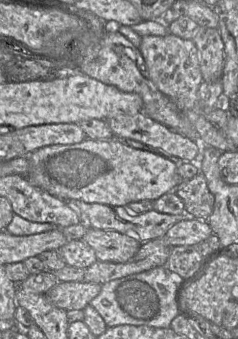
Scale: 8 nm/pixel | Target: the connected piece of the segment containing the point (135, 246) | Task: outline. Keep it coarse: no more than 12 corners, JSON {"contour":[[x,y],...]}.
{"contour":[[89,228],[98,260],[125,263],[142,245],[133,235]]}

